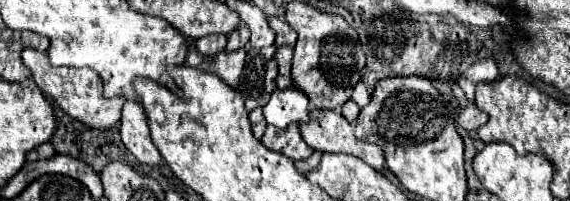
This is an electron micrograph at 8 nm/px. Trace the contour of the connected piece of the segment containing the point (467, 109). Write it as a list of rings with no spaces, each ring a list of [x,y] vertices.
[[[459,89],[459,95],[455,95],[455,97],[459,99],[459,107],[461,107],[461,111],[459,111],[459,125],[465,131],[477,131],[481,125],[485,125],[489,121],[487,113],[479,111],[475,103],[467,101],[467,97],[465,97],[465,93],[461,89]]]

